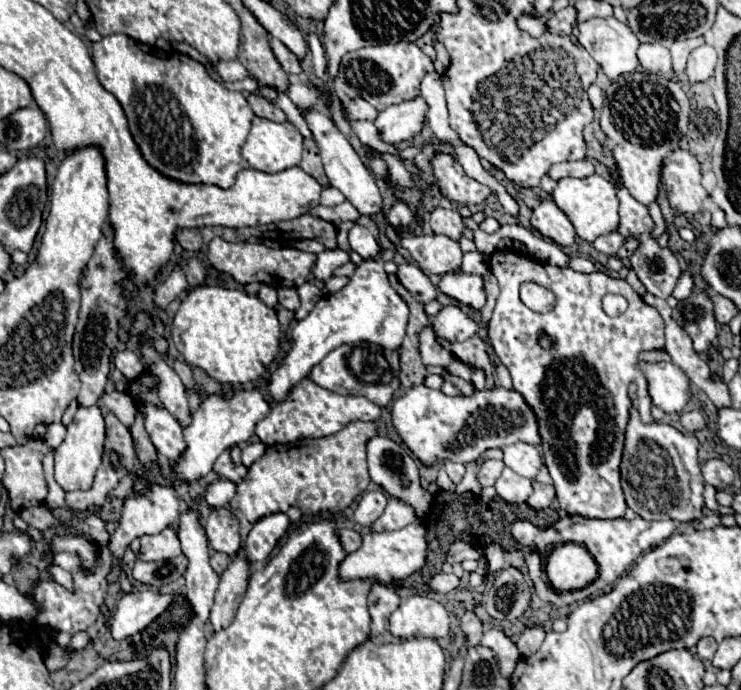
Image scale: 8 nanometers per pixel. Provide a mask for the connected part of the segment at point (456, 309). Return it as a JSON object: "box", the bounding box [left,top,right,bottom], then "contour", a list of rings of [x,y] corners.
{"box":[432,306,476,342],"contour":[[[444,306],[432,320],[434,334],[448,342],[464,342],[476,334],[476,322],[460,306]]]}

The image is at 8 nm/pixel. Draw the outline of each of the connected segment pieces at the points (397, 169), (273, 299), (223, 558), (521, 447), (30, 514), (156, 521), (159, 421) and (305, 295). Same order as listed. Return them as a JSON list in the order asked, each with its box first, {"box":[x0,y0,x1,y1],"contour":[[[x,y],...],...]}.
[{"box":[380,153,414,188],"contour":[[[382,153],[380,155],[385,160],[390,173],[390,178],[393,181],[396,181],[400,186],[406,188],[412,188],[414,186],[411,174],[399,160],[387,153]]]},{"box":[258,286,278,308],"contour":[[[262,286],[260,288],[260,292],[258,292],[258,298],[264,302],[264,304],[268,304],[270,308],[276,308],[278,306],[278,296],[276,296],[276,290],[272,288],[272,286]]]},{"box":[210,552,230,574],"contour":[[[212,552],[210,564],[212,564],[212,568],[214,568],[218,574],[222,574],[222,572],[226,570],[226,566],[230,564],[230,556],[226,556],[226,554],[222,554],[222,552]]]},{"box":[504,442,544,480],"contour":[[[516,442],[504,448],[504,464],[514,472],[518,472],[520,476],[534,480],[540,466],[544,464],[544,458],[536,446]]]},{"box":[20,504,56,530],"contour":[[[40,504],[40,506],[34,506],[34,508],[22,510],[22,512],[20,512],[20,518],[22,518],[26,524],[30,524],[30,526],[34,526],[34,528],[38,528],[38,530],[44,530],[44,528],[56,524],[56,520],[54,520],[54,516],[50,514],[50,508],[48,508],[46,504]]]},{"box":[106,482,180,558],"contour":[[[150,482],[146,494],[134,494],[134,492],[130,492],[124,498],[116,532],[110,536],[110,542],[106,546],[108,546],[108,550],[114,556],[122,558],[134,538],[144,536],[144,534],[158,534],[164,528],[168,528],[170,524],[178,522],[178,516],[180,516],[180,510],[178,510],[178,494],[176,494],[176,490],[170,484]]]},{"box":[146,406,184,460],"contour":[[[146,406],[146,432],[150,434],[156,450],[168,460],[180,460],[180,452],[184,452],[184,434],[182,426],[172,418],[166,408]]]},{"box":[294,284,322,320],"contour":[[[304,284],[298,288],[298,294],[300,294],[300,300],[302,300],[302,306],[294,312],[294,318],[296,320],[302,320],[304,316],[308,316],[308,312],[316,306],[316,302],[322,298],[322,290],[314,284]]]}]

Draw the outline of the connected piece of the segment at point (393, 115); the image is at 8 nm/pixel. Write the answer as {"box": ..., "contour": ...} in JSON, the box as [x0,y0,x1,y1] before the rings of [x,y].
{"box":[374,98,428,146],"contour":[[[414,98],[402,104],[392,104],[378,114],[374,126],[380,132],[380,138],[392,146],[412,140],[424,126],[428,106],[422,98]]]}

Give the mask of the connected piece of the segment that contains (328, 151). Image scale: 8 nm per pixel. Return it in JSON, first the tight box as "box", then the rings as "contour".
{"box":[304,110,382,216],"contour":[[[308,110],[304,112],[304,118],[314,134],[314,140],[320,148],[320,156],[322,156],[322,162],[324,162],[324,170],[326,170],[326,176],[330,180],[330,186],[338,188],[348,202],[354,204],[354,208],[362,214],[362,216],[374,216],[382,210],[382,196],[380,196],[380,190],[376,186],[376,178],[368,172],[368,168],[362,164],[362,160],[358,158],[358,154],[354,152],[354,148],[350,146],[350,142],[342,136],[342,132],[334,126],[334,122],[316,112],[316,110]]]}

